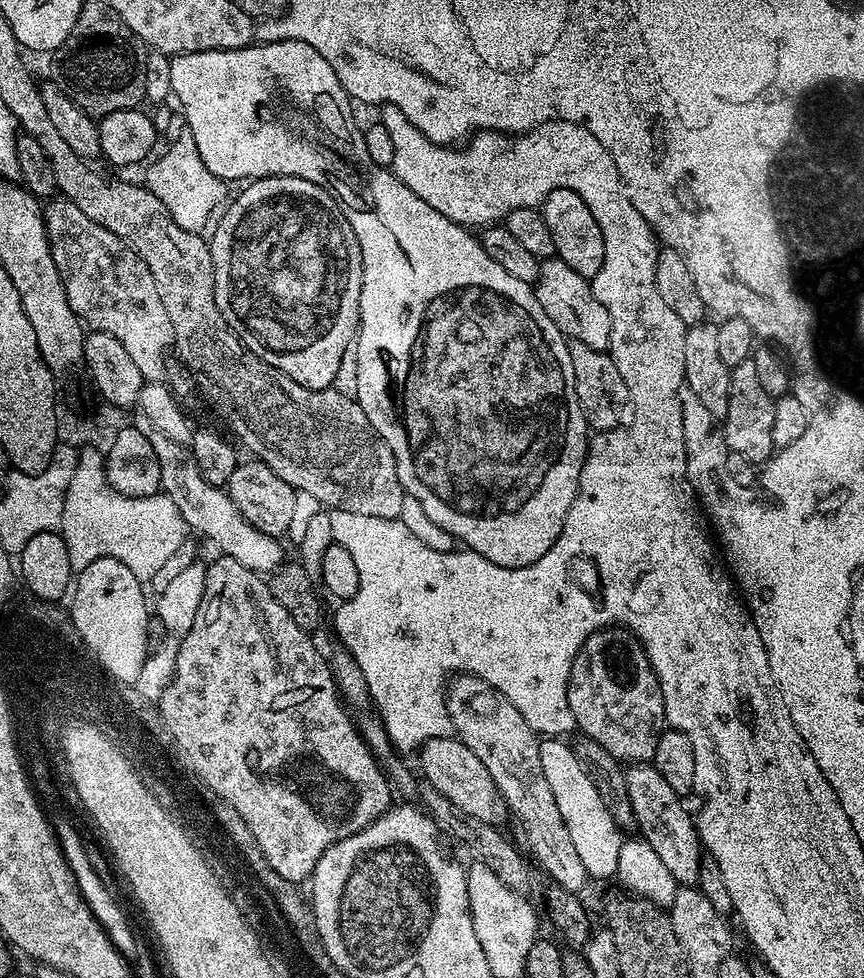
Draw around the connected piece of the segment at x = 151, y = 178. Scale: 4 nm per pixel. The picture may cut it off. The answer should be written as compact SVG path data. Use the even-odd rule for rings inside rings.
M181 134L165 150L164 157L157 164L149 166L146 187L160 199L162 206L166 206L166 210L170 210L174 222L178 222L178 226L182 226L182 230L191 232L203 233L213 219L212 211L220 203L223 205L229 199L229 185L225 181L219 180L214 174L210 174L206 162L202 162L202 158L198 154L198 146L194 146L194 138L187 134Z

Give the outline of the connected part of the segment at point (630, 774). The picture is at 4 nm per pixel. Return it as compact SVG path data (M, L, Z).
M651 763L634 764L625 771L628 800L632 803L632 818L639 835L658 854L659 860L670 870L677 885L697 883L702 859L702 845L697 821L684 809L681 793L670 790L670 782L658 774Z

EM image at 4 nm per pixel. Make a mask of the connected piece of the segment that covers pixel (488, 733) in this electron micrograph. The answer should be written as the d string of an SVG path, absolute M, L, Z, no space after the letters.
M453 675L446 695L452 732L463 744L470 746L470 750L478 754L482 766L490 770L490 778L494 778L494 786L507 805L507 811L520 819L528 848L540 863L541 870L549 876L547 879L553 884L560 884L568 892L579 893L579 888L589 883L590 877L586 866L582 866L582 861L578 859L574 841L566 830L566 822L562 822L550 782L546 782L540 753L541 737L526 726L526 718L514 710L511 702L481 676Z

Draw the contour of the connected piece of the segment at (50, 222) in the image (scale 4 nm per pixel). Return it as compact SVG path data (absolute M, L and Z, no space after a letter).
M56 198L51 202L45 203L43 209L44 225L48 231L48 240L52 243L54 266L58 266L58 274L66 286L66 298L70 302L74 314L91 331L105 332L114 338L118 338L118 342L122 342L122 346L126 346L126 351L130 353L130 358L134 358L134 363L138 365L138 370L144 375L145 381L163 381L165 379L164 371L168 368L168 351L171 353L174 348L174 337L172 335L172 327L170 326L170 318L166 315L166 306L162 306L162 298L158 298L158 286L154 286L154 274L150 274L150 266L146 266L144 259L133 248L128 247L128 243L125 240L119 240L113 232L106 230L106 226L98 226L98 222L90 222L90 218L86 218L86 214L82 214L82 210L78 210L78 206L74 206L74 202L63 198Z

